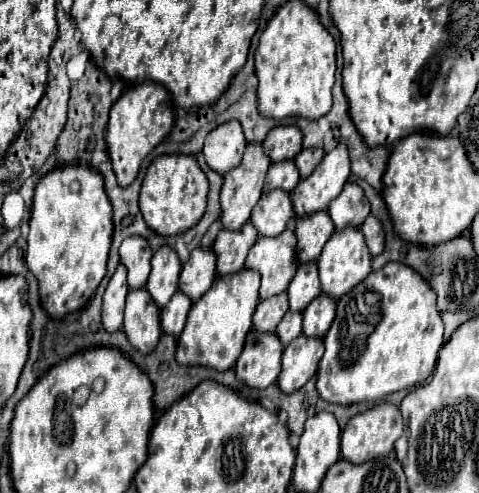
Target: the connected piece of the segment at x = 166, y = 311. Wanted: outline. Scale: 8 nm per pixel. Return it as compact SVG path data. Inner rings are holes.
M175 291L171 301L163 307L163 313L161 313L161 329L169 335L175 335L179 337L183 327L185 327L185 321L187 321L187 315L189 315L189 309L191 309L191 299L183 293L183 291Z

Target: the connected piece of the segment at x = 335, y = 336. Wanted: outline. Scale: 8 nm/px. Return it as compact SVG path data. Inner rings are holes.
M387 263L355 285L337 303L337 317L325 335L317 391L329 403L381 401L385 395L423 383L443 345L443 321L431 285L405 263Z

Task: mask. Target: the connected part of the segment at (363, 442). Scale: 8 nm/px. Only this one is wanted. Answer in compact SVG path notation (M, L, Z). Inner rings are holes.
M377 403L375 407L349 419L347 427L341 433L341 455L351 463L363 463L373 457L389 455L393 451L395 441L401 435L403 435L403 419L399 407L393 403Z

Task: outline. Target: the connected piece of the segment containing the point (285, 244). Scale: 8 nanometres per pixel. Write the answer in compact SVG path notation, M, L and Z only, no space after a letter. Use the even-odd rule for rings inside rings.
M285 229L277 237L259 237L249 251L247 269L255 269L261 273L261 289L259 295L271 297L279 291L285 291L295 275L297 259L295 259L297 237L291 229Z

